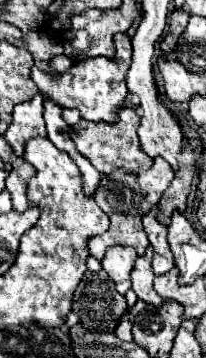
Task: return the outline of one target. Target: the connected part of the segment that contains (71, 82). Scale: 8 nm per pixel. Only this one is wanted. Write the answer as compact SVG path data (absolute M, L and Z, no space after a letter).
M114 34L114 42L116 42L116 56L112 60L104 58L104 56L88 58L84 62L74 64L68 72L60 74L58 78L54 78L52 74L46 74L46 72L38 70L36 66L32 66L30 78L40 88L42 94L48 94L48 98L58 102L62 108L78 108L80 116L84 120L116 122L118 110L122 108L124 98L128 94L126 72L130 68L132 44L130 44L130 36L128 34Z

